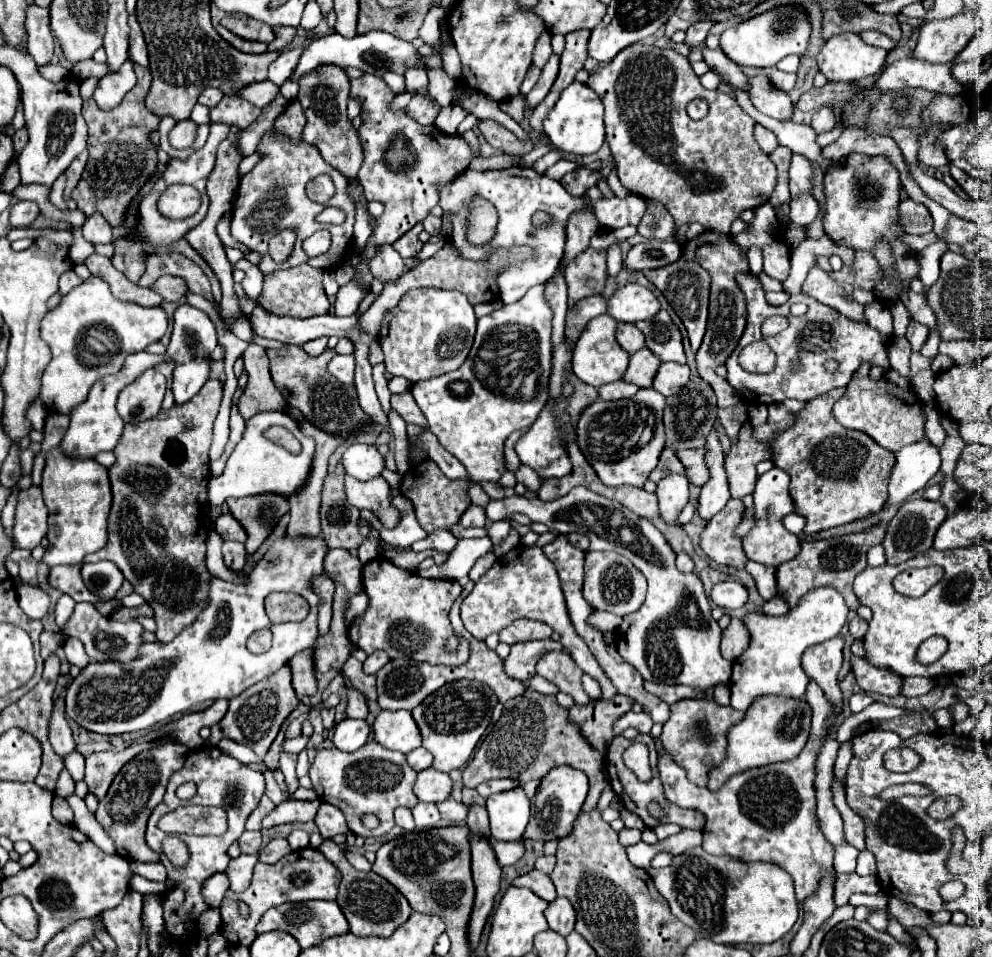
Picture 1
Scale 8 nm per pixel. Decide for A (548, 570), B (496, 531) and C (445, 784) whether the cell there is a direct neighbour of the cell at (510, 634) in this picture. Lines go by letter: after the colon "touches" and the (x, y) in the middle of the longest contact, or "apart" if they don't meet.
A: touches (529, 619)
B: apart
C: apart

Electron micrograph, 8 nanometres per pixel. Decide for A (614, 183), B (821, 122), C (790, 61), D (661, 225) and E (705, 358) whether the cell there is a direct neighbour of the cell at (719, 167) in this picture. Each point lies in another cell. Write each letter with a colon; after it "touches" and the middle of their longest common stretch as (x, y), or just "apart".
A: touches (621, 181)
B: apart
C: apart
D: touches (664, 207)
E: touches (722, 232)

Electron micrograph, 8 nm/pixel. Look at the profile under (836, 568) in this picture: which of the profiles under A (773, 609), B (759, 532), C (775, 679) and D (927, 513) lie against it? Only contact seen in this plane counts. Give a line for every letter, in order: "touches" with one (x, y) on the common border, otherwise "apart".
A: touches (784, 600)
B: touches (794, 557)
C: touches (824, 586)
D: touches (884, 534)

